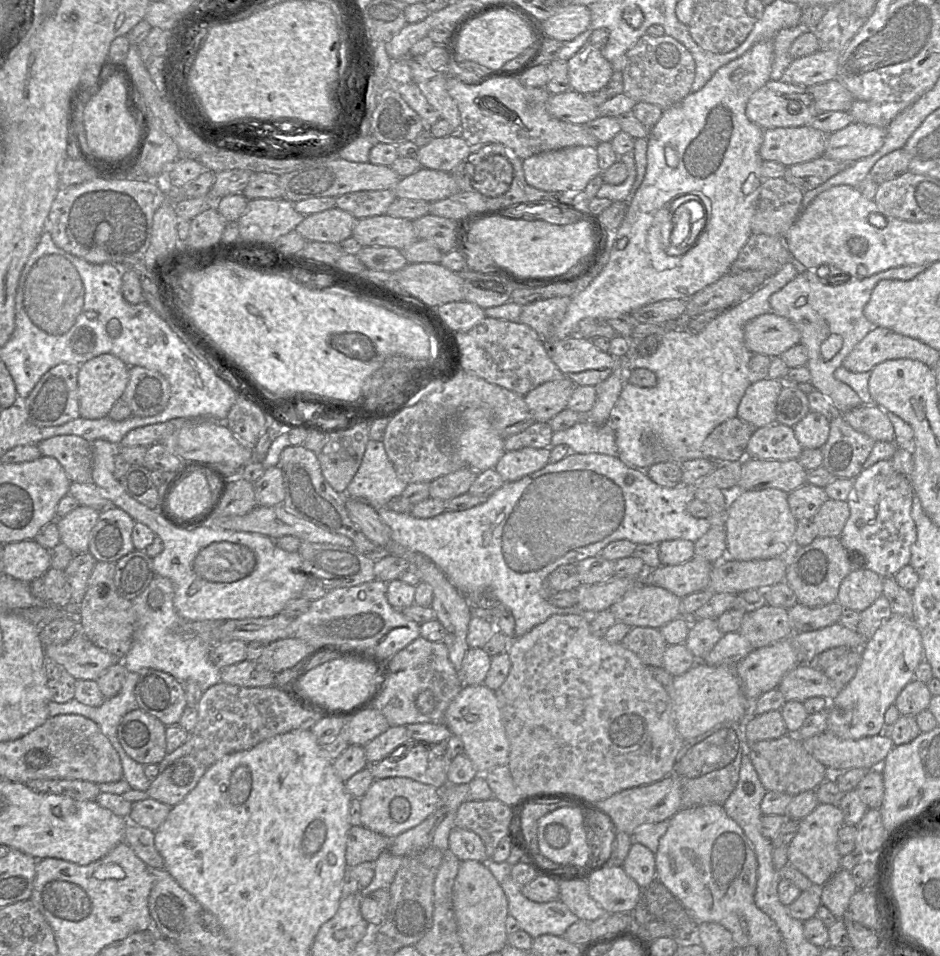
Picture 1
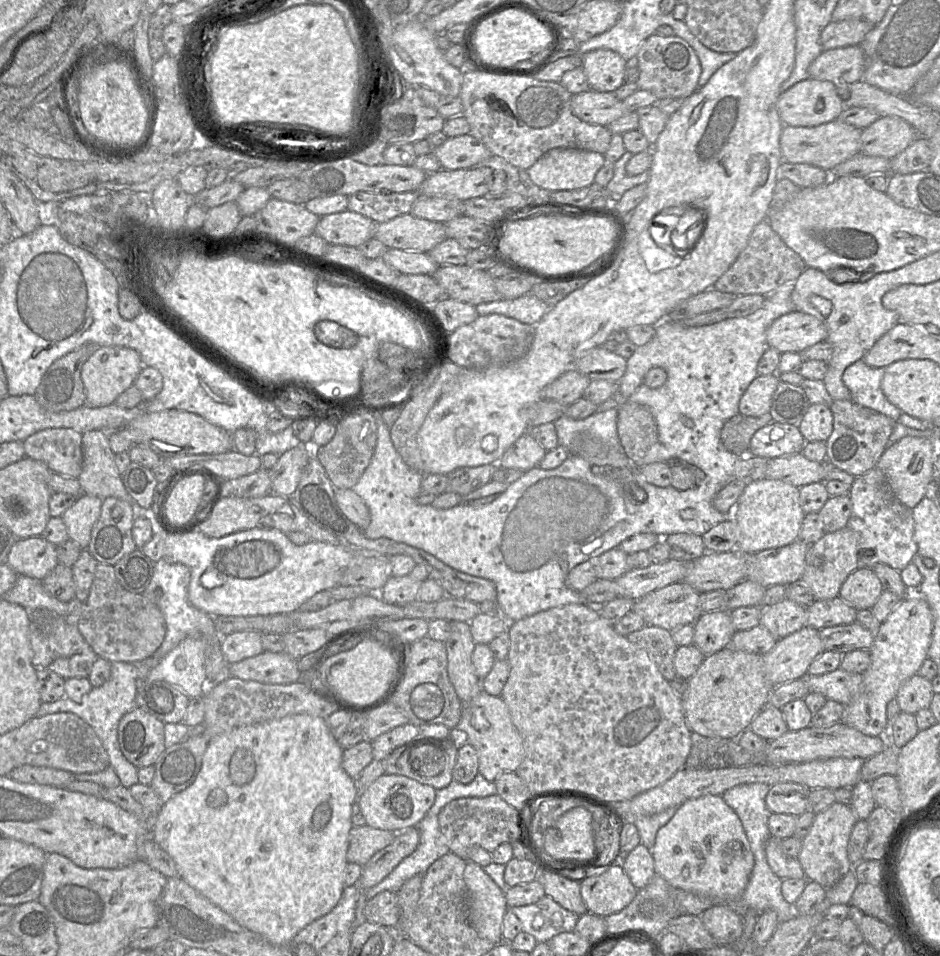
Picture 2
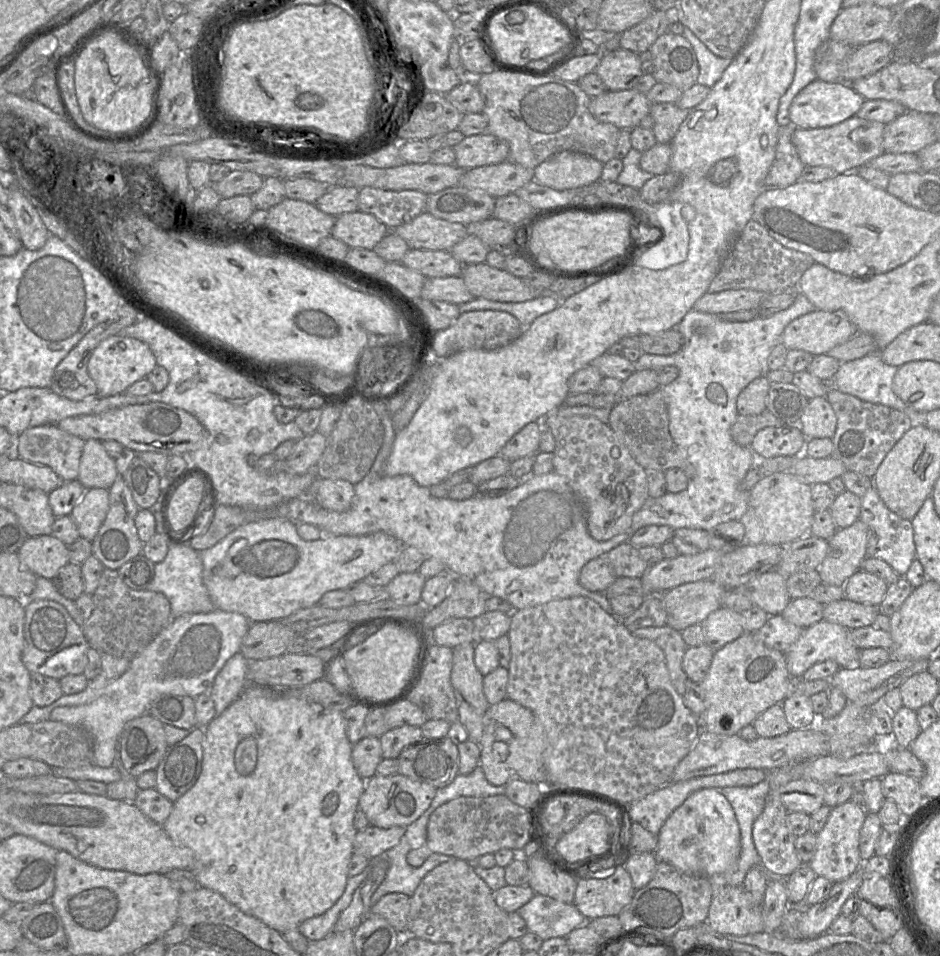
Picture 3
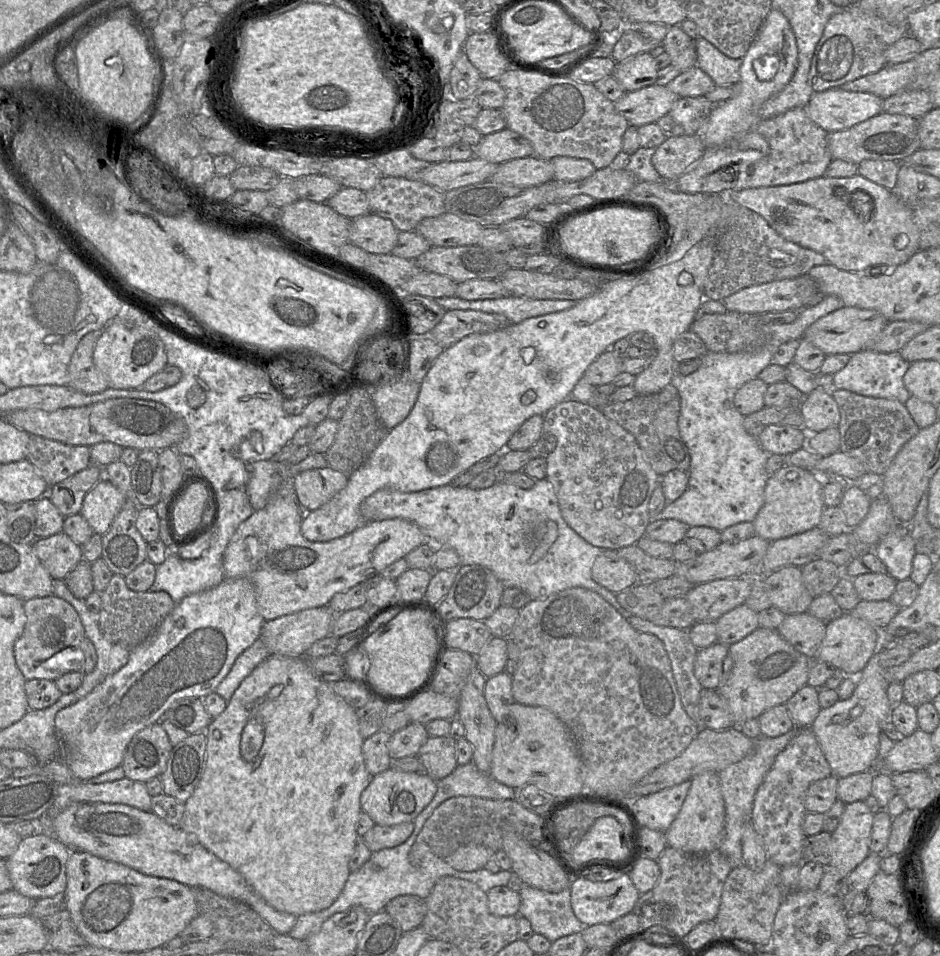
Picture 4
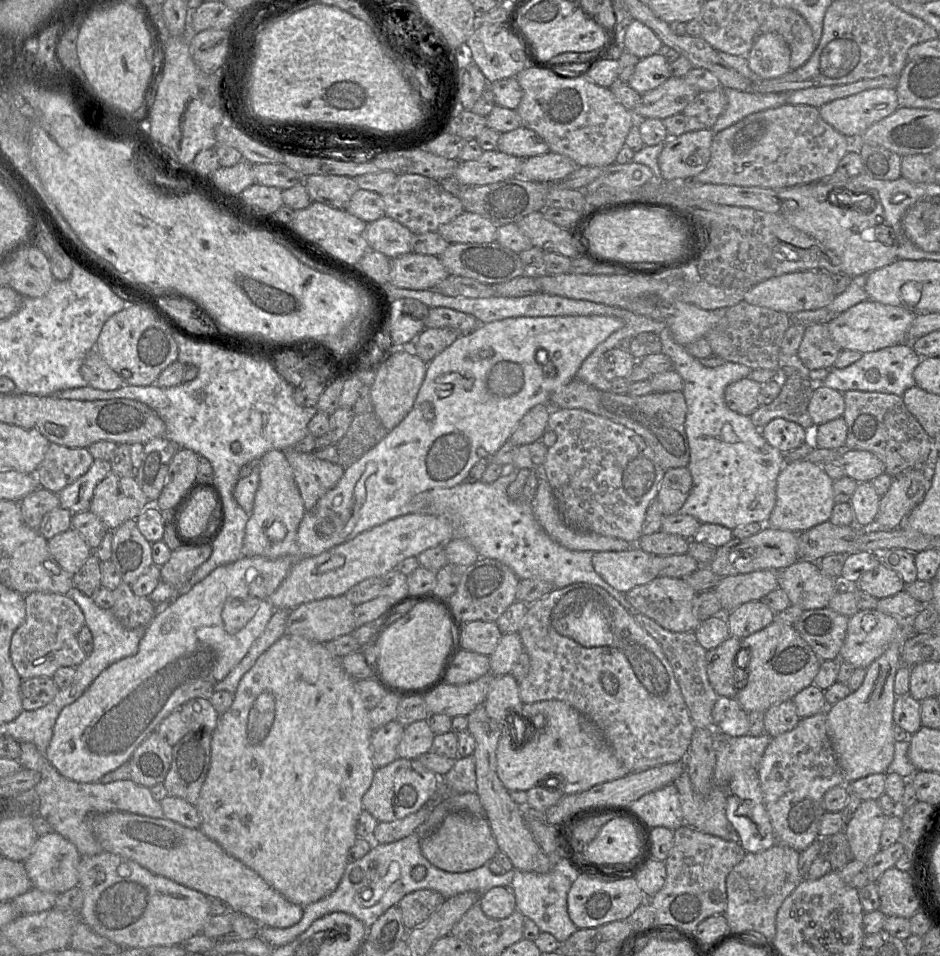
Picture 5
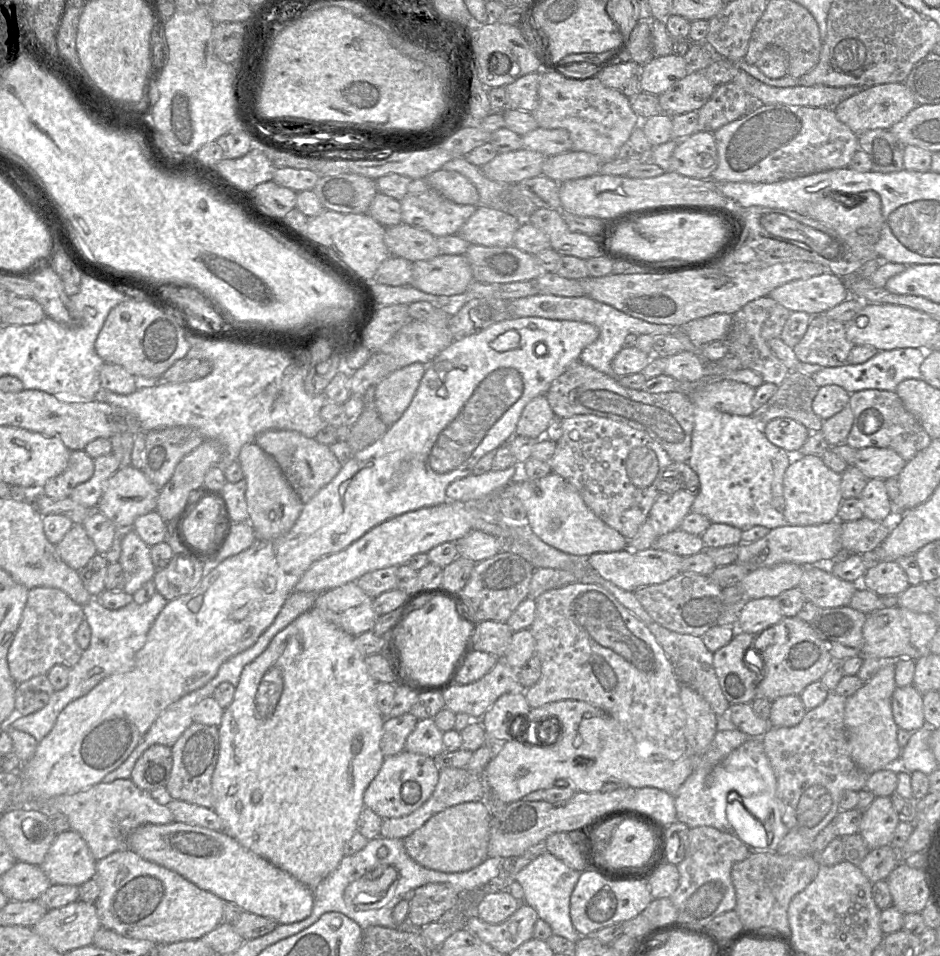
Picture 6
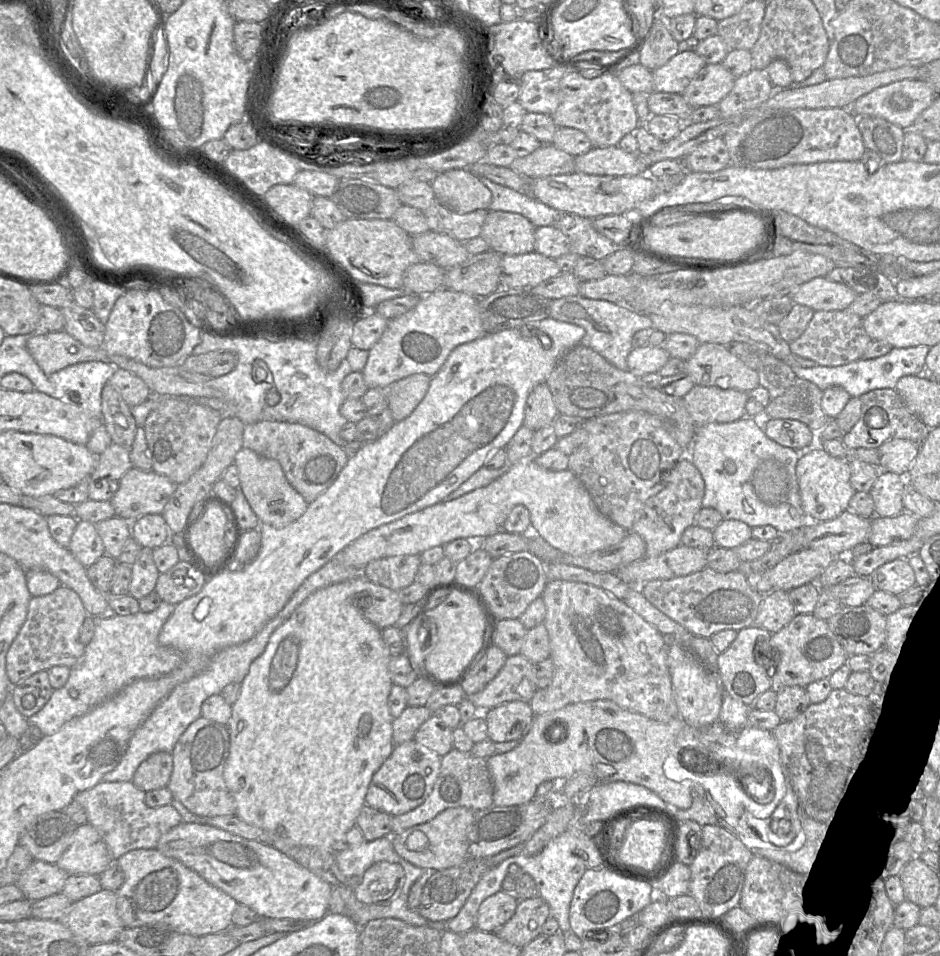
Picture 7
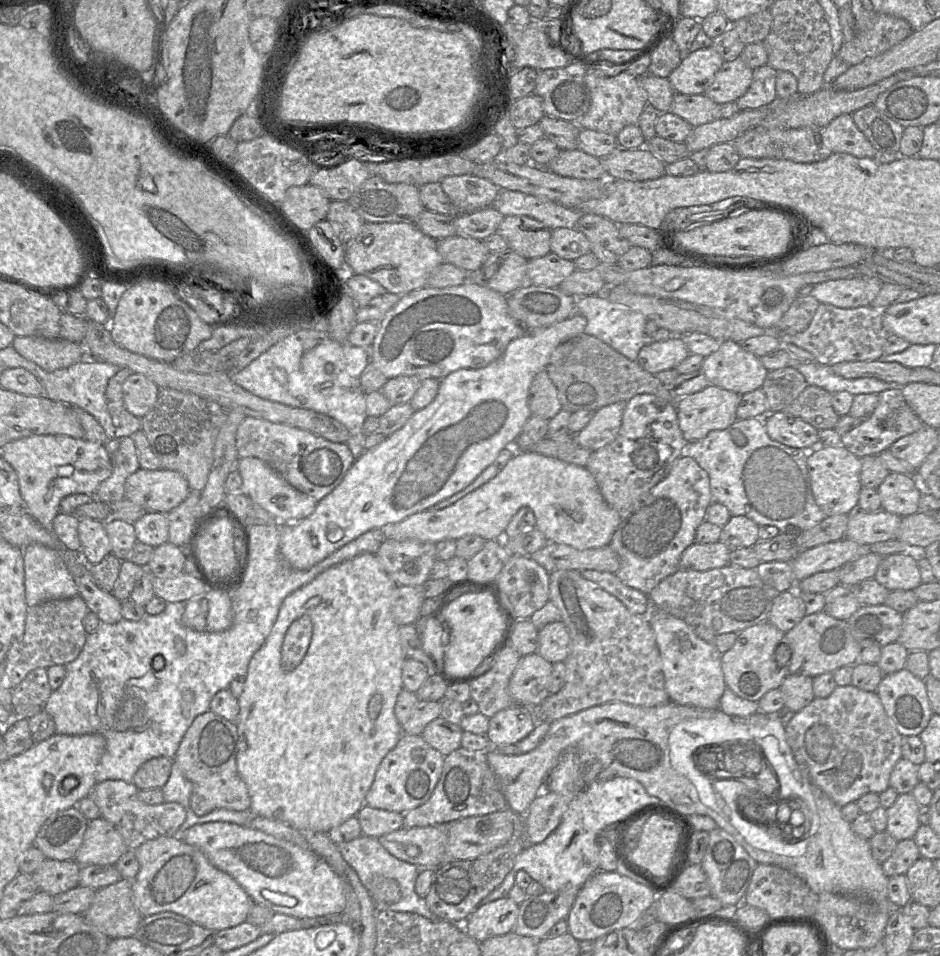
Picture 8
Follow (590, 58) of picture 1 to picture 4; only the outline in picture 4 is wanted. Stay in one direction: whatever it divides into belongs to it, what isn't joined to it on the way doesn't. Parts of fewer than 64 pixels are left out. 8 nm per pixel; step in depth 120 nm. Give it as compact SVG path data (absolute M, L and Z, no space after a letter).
M643 52L616 63L612 76L627 92L655 84L658 71L655 58Z

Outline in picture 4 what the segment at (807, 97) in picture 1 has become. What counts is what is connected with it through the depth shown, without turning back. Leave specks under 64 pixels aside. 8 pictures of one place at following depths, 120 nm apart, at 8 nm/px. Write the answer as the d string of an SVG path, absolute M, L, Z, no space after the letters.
M832 88L812 94L808 103L804 106L807 116L825 131L836 132L846 130L860 122L883 112L884 99L866 92L850 92Z

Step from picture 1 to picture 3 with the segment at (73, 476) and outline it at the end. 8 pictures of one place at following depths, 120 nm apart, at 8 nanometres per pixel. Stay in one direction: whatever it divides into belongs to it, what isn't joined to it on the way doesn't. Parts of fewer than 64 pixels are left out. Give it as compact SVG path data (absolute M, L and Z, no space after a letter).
M56 425L29 428L15 438L19 458L49 467L64 482L77 479L84 443Z

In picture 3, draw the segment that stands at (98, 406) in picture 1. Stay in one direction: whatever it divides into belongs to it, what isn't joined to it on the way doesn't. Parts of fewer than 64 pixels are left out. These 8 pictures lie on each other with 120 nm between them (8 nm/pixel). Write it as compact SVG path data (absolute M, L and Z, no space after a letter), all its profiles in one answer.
M116 334L96 346L88 360L87 369L96 384L97 396L109 397L125 392L132 384L145 378L156 366L156 358L146 343Z

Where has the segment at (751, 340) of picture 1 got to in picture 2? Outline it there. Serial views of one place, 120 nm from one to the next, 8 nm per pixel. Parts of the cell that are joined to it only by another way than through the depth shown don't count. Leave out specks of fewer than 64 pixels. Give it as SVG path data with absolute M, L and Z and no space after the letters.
M792 311L777 318L766 332L770 347L780 353L797 352L826 340L826 326L816 317Z

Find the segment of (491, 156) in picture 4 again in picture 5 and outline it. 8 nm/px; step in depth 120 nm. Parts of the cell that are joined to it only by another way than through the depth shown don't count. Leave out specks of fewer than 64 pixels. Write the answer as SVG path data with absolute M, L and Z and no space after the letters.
M524 126L501 133L497 150L520 158L550 152L550 148L544 139L535 131Z

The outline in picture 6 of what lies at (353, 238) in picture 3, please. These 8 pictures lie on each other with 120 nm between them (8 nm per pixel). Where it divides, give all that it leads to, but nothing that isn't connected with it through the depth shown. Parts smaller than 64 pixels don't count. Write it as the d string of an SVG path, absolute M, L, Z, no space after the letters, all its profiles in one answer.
M405 223L385 227L384 243L390 255L403 257L411 262L429 260L440 255L434 235Z

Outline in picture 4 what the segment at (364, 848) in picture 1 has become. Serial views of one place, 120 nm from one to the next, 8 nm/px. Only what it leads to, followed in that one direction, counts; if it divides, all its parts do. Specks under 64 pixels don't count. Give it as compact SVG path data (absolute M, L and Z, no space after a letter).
M404 822L393 826L374 825L359 840L373 853L402 844L413 832L414 823Z

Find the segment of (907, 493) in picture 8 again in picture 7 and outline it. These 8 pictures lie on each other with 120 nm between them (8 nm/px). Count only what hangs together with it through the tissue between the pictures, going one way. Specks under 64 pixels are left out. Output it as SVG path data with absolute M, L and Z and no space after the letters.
M880 471L869 491L875 504L875 516L889 518L903 513L905 477L889 471Z

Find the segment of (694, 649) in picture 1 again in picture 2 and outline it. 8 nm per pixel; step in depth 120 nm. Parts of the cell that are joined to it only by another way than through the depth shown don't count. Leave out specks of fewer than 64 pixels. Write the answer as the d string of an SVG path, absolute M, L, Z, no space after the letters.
M729 610L703 613L694 625L693 643L706 656L727 647L737 632Z

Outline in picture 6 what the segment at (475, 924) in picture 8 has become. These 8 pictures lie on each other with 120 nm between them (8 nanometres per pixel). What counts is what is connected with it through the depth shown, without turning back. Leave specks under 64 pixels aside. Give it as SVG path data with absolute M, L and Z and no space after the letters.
M489 892L478 903L477 916L484 922L491 924L499 924L508 919L520 907L520 903L524 903L524 901L519 901L509 892Z

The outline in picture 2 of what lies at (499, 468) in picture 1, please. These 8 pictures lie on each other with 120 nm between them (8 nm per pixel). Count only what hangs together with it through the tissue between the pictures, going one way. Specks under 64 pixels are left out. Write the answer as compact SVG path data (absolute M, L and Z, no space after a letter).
M524 433L504 452L496 465L526 472L539 466L546 452L532 436Z

